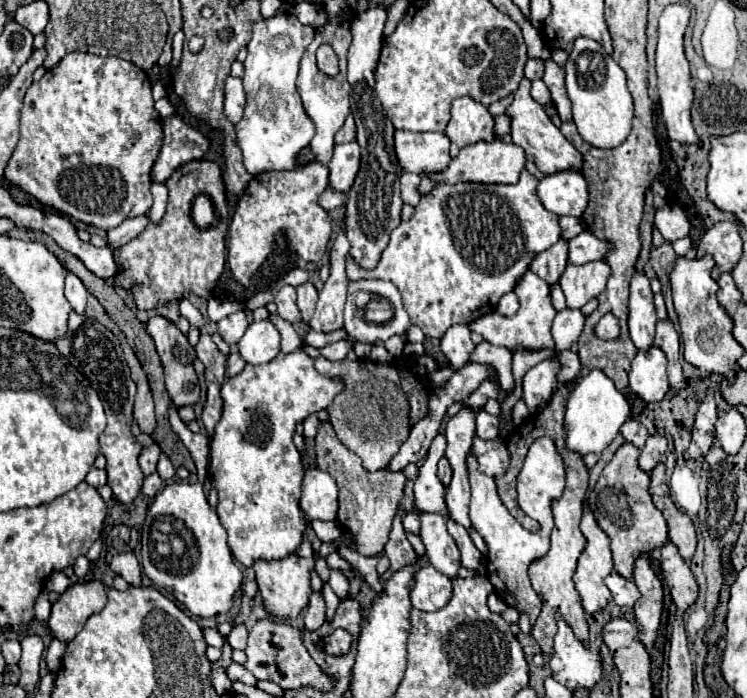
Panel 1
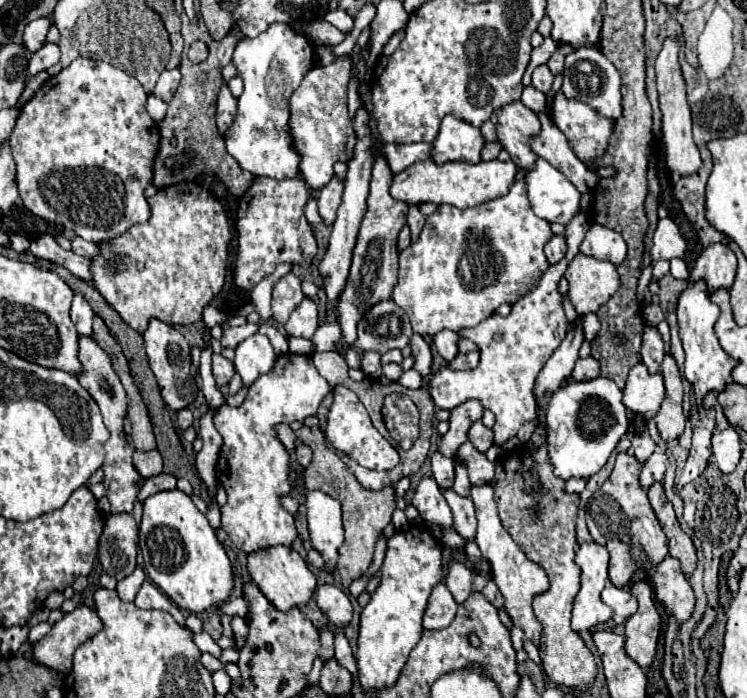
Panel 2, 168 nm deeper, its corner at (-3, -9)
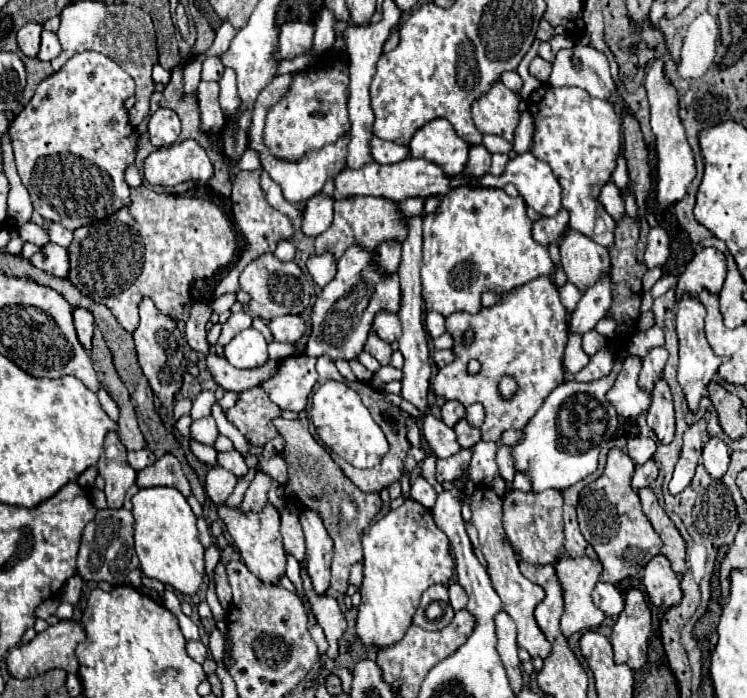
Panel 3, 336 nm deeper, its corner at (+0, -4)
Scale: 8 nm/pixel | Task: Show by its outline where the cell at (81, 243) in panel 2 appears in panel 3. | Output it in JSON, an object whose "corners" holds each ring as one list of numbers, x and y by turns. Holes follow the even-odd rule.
{"corners":[[52,222,50,228,48,228,48,236,50,236,50,242,62,246,62,248,68,248,68,244,72,242,72,232,66,230,60,222]]}

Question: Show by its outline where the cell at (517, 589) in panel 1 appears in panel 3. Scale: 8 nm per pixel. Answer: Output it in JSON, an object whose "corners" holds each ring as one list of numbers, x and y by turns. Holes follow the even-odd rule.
{"corners":[[480,486,476,488,476,492,472,494,472,524,478,530,478,538,480,538,480,550,486,558,488,564,488,576,492,580,492,586,496,590,496,594,502,600,502,608,504,612,516,622,518,628,518,646,528,650,528,654,532,658,540,656,542,660,550,654,552,644,548,644,548,640,544,638,544,634,540,632,536,620,534,620,534,610,536,606,544,600,544,590,536,584,532,584,528,578,522,576,522,572,518,570,516,564,516,556,512,552,512,548,508,548,508,544,504,544,504,532,502,532,502,500,494,494,492,488]]}

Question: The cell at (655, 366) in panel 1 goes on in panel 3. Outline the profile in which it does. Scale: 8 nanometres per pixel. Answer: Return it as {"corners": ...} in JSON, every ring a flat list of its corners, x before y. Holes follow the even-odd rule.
{"corners":[[628,356,620,374,616,376,614,386,606,394,608,402,616,408,618,416,634,418,648,410,650,394,638,388,640,366,642,366,642,360,638,356]]}

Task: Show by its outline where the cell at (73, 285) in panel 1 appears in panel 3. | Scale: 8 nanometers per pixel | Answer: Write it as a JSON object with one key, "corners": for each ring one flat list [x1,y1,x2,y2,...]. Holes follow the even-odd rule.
{"corners":[[74,308,74,324,78,332,80,344,90,350,92,348,92,334,94,334,94,320,86,308]]}

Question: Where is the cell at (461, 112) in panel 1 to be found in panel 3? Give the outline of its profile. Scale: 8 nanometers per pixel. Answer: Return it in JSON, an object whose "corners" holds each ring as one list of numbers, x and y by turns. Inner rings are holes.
{"corners":[[432,120,420,128,410,144,410,158,424,158,438,164,446,176,456,176,468,162,468,144,456,136,448,120]]}

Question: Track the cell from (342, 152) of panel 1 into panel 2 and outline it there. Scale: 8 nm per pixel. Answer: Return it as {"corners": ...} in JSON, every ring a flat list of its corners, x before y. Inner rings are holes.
{"corners":[[333,177,319,193,317,193,317,203,319,203,319,213,327,225,331,225,337,217,337,209,341,205,343,197,343,179]]}

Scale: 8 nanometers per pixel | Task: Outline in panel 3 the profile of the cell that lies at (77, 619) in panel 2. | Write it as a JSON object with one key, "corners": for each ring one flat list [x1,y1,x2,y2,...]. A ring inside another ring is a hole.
{"corners":[[74,620,58,622,56,626,50,626,48,630,38,634,32,642,12,648,6,656,6,670,10,676,14,676,18,680,34,678,34,676,40,676,54,668,62,668,66,672,78,672,78,658,76,658,74,650,82,640,84,640,84,628,80,622,74,622]]}

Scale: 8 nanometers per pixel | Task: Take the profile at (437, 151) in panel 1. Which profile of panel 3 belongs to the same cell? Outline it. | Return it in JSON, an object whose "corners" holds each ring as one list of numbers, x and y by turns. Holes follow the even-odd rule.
{"corners":[[372,136,372,140,370,140,370,150,372,150,374,162,378,162,378,164,394,164,394,162,408,158,408,146,392,144,392,142,380,140,376,136]]}

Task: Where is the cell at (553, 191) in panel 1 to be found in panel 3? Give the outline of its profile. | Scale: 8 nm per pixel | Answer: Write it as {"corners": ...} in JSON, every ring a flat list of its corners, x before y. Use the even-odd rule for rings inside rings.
{"corners":[[530,152,518,154,514,160,510,160,498,180,500,186,512,182,526,204,532,206,540,216,556,216,556,212,562,208,562,188,554,178,552,168,536,160,536,156]]}

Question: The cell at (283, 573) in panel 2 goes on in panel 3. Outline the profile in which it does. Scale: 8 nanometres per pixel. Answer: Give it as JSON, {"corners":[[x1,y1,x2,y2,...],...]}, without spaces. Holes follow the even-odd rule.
{"corners":[[224,502,216,504,218,518,224,522,226,532,232,536,244,564,252,574,256,574,266,584,274,584,286,570,286,554,282,548,282,536,280,536,280,514,276,508,268,502,260,512,242,512,238,508,228,508]]}

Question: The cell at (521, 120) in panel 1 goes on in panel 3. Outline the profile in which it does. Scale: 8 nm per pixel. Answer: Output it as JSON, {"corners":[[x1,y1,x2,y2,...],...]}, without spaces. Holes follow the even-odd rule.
{"corners":[[496,82,486,94,472,104,472,118,482,134,496,134,504,140,514,140,514,130,520,120,518,94]]}

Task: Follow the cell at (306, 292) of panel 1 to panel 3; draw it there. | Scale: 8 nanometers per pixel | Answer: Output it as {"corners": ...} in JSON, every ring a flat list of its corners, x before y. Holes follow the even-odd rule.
{"corners":[[280,316,268,322,268,328,274,336,274,342,288,342,288,344,296,344,304,330,306,324,302,320,302,316]]}

